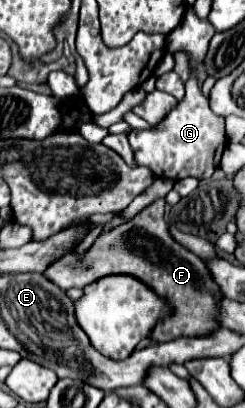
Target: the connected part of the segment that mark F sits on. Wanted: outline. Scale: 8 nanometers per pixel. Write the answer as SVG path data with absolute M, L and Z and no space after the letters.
M157 200L155 204L141 210L125 226L117 226L115 230L101 234L101 238L97 238L89 248L89 254L85 254L83 262L79 262L75 258L75 252L71 252L53 262L45 270L45 276L59 288L69 290L73 286L89 286L109 274L129 274L145 282L153 292L157 292L157 296L165 298L173 308L173 314L161 318L161 322L157 322L157 326L153 328L151 336L155 340L167 342L169 338L179 336L207 336L211 330L219 326L215 322L215 304L223 298L223 294L221 290L217 290L217 284L213 282L201 258L171 238L163 214L165 200Z

